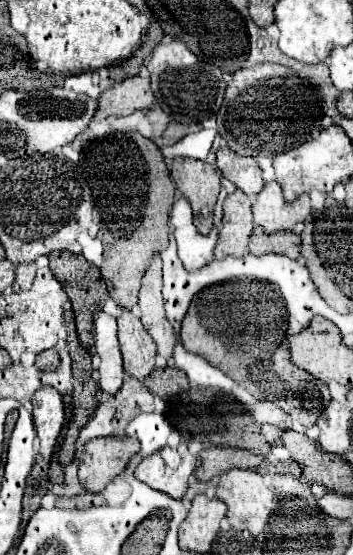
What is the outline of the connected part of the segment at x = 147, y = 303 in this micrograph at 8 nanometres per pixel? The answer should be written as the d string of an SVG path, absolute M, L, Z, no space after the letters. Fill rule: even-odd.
M154 253L152 263L148 265L142 277L138 307L140 307L140 321L156 343L156 353L168 359L176 343L176 333L164 315L164 305L160 295L160 255L158 253Z

